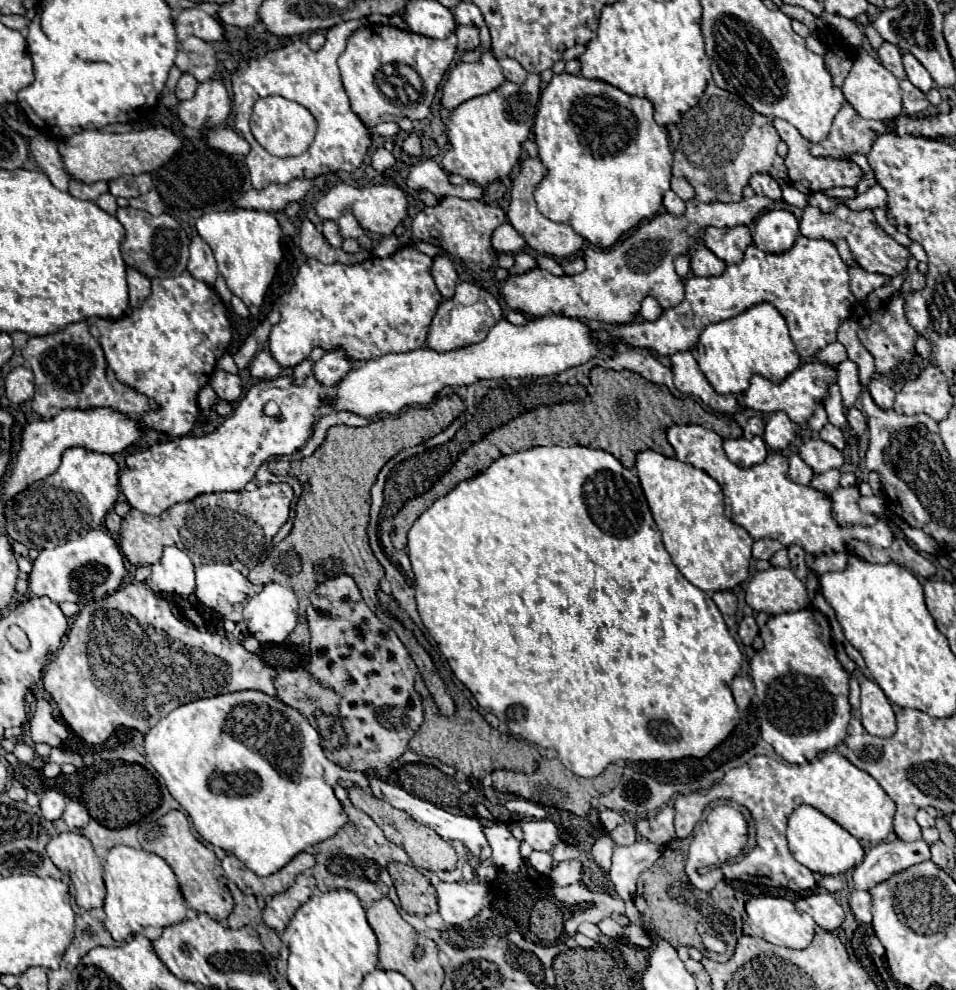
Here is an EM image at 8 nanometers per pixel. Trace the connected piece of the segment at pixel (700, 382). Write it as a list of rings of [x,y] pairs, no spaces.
[[[678,352],[678,354],[670,356],[670,360],[672,360],[672,370],[674,370],[674,386],[682,394],[700,396],[704,400],[704,404],[708,404],[712,400],[714,390],[708,384],[708,380],[704,378],[704,374],[700,372],[692,354],[690,352]]]

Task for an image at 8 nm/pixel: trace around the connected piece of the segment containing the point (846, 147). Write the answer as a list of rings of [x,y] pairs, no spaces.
[[[846,104],[836,114],[832,130],[824,142],[812,144],[814,156],[832,156],[832,158],[852,158],[854,152],[868,154],[872,142],[888,132],[888,122],[864,120],[858,112]]]

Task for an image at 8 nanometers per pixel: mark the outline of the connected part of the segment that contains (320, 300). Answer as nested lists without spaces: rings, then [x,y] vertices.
[[[414,246],[400,248],[388,258],[368,258],[354,266],[322,264],[308,258],[300,266],[290,292],[282,294],[278,300],[280,322],[270,328],[270,354],[282,368],[294,368],[296,364],[306,360],[316,346],[322,346],[324,350],[342,346],[354,360],[372,360],[390,352],[408,352],[422,348],[434,312],[442,302],[442,296],[436,290],[430,274],[430,266],[432,258],[418,252]]]

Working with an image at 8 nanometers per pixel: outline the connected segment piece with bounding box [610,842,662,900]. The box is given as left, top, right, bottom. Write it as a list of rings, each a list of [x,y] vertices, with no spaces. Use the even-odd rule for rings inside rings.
[[[634,842],[632,846],[614,846],[612,856],[612,884],[616,892],[628,900],[636,892],[638,876],[652,866],[660,856],[662,846],[654,842]]]

